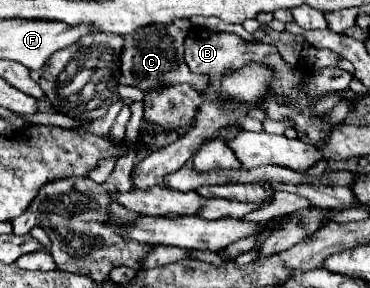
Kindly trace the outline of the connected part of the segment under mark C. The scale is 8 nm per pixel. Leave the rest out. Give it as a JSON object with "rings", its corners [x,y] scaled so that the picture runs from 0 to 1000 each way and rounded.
{"rings":[[[470,69],[465,83],[400,83],[400,97],[373,97],[368,111],[330,125],[335,167],[324,194],[324,292],[373,299],[389,319],[422,299],[503,285],[535,319],[557,319],[562,264],[530,264],[508,243],[497,215],[497,132],[514,104],[514,69]]]}

